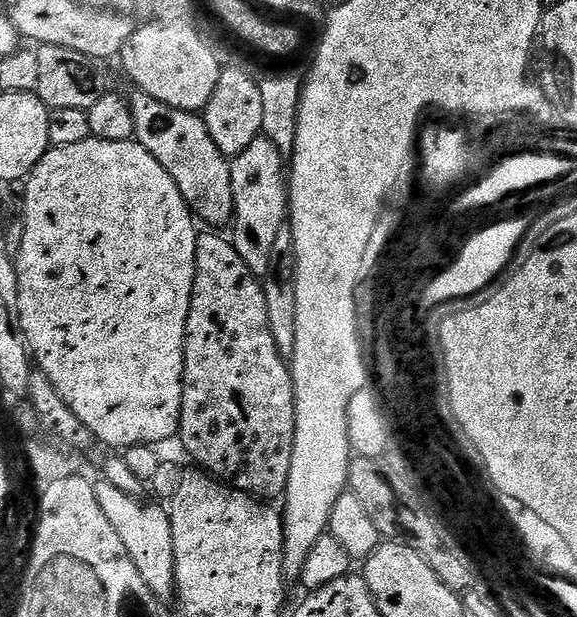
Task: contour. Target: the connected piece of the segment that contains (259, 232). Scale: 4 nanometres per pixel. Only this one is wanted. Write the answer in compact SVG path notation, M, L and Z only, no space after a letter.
M257 137L243 152L232 157L231 179L235 197L235 221L233 241L237 256L257 276L268 273L273 244L283 227L289 222L289 170L285 165L285 155L273 140Z

